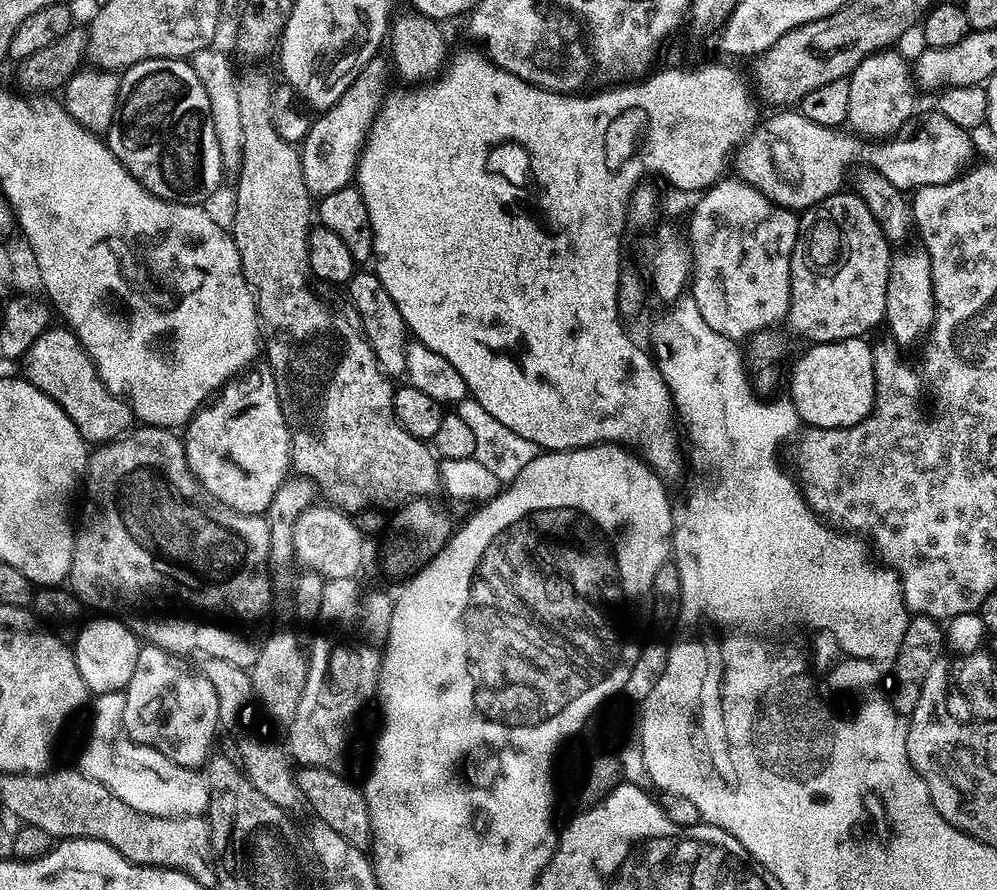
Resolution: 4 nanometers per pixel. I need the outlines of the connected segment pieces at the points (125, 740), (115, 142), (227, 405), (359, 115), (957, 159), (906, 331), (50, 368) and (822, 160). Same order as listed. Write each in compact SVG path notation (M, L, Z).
M101 692L91 701L92 725L80 752L79 772L106 786L114 798L134 806L142 814L155 816L204 816L214 795L203 771L187 768L145 744L136 744L124 729L124 692Z
M150 58L138 62L134 66L123 69L120 76L120 89L118 90L118 102L114 122L108 127L106 143L116 157L122 162L122 166L137 180L150 194L154 194L163 200L169 200L175 204L198 204L203 205L216 192L220 184L220 175L226 172L224 163L220 160L218 150L218 134L214 134L214 118L210 114L210 98L206 98L206 86L198 82L198 76L194 74L191 63L187 59L171 60L170 58Z
M256 367L229 380L182 432L188 465L204 489L215 500L226 502L232 512L251 516L267 513L270 498L274 498L278 486L289 475L292 459L292 433L282 414L272 369Z
M377 54L354 78L354 82L334 102L332 108L325 108L320 116L311 121L306 138L299 149L302 162L302 178L313 197L334 194L334 190L342 190L353 183L356 169L360 162L360 153L368 142L368 133L372 124L384 107L388 88L388 72L390 76L390 60L387 55Z
M922 112L913 115L900 127L899 132L879 142L869 143L872 145L868 148L867 167L905 190L949 184L961 175L966 166L964 163L972 154L969 129L954 126L954 122L950 122L950 118L941 112Z
M927 251L893 255L890 278L882 294L882 307L886 328L892 331L891 339L897 345L923 341L931 333L936 320L936 296L932 292L932 258Z
M64 326L56 327L49 327L48 331L38 338L38 342L34 342L30 350L26 350L22 357L23 375L31 384L38 386L38 390L58 402L62 410L66 410L66 414L72 419L74 426L78 426L82 438L89 445L99 446L119 440L133 427L131 408L121 397L108 391L98 374L95 362L82 346L76 333Z
M788 110L777 111L780 112L777 116L770 117L768 122L766 120L762 129L739 153L739 156L741 155L739 175L747 184L754 186L762 194L766 194L766 198L770 198L782 208L811 210L822 203L826 197L836 195L845 187L844 179L848 176L848 167L864 152L863 146L860 145L862 140L859 135L843 127L818 126L818 122L810 122L810 118L806 118L798 110L784 111Z

